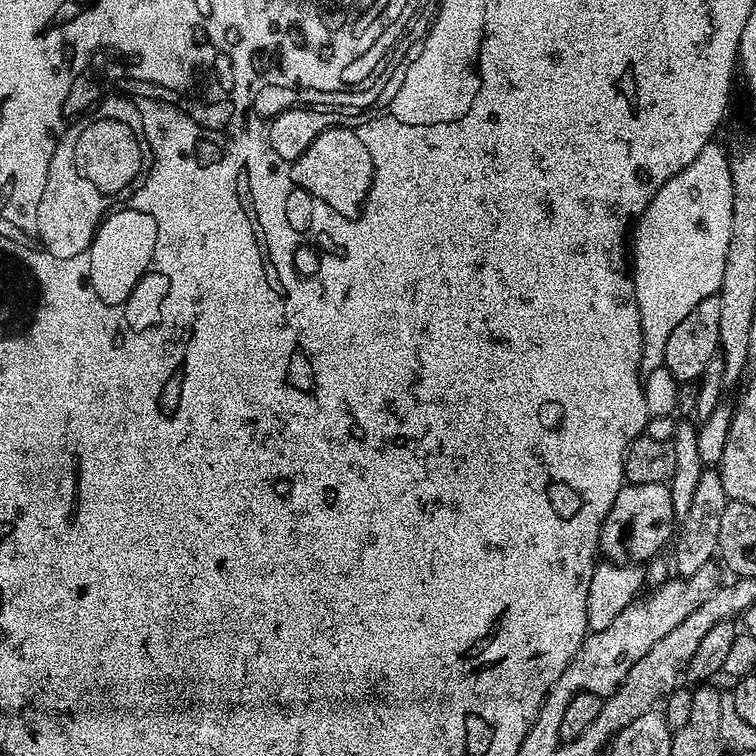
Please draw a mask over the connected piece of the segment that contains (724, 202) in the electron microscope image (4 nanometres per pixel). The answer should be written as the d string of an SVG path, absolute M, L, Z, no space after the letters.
M707 144L686 170L674 174L662 185L650 206L646 206L640 219L635 221L630 236L630 271L642 322L640 370L644 374L663 365L666 342L678 322L682 322L702 298L717 295L722 286L734 194L730 156L718 144Z

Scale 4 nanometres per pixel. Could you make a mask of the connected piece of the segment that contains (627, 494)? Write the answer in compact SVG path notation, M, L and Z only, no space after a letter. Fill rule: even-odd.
M625 483L602 522L600 552L608 562L648 562L661 555L664 543L671 541L678 526L674 502L667 484Z

